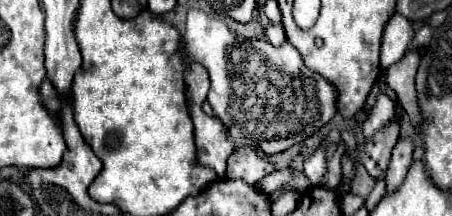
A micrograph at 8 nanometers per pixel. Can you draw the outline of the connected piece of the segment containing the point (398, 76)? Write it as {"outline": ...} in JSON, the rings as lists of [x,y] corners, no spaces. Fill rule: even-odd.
{"outline":[[[415,50],[407,53],[400,61],[387,69],[387,85],[397,93],[397,101],[409,113],[411,123],[415,127],[421,123],[417,93],[415,93],[415,73],[420,61],[421,55]]]}

